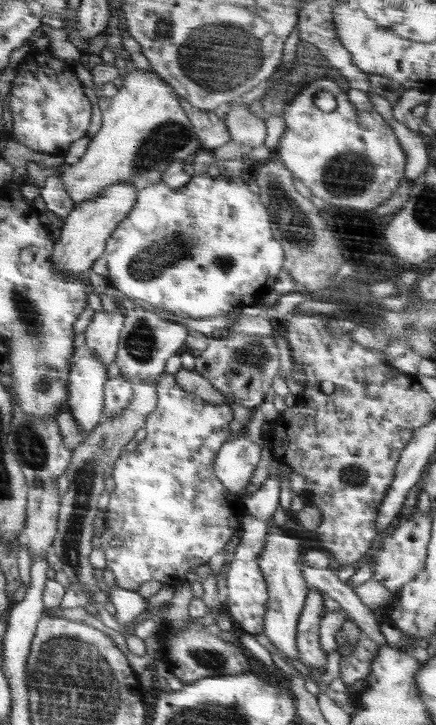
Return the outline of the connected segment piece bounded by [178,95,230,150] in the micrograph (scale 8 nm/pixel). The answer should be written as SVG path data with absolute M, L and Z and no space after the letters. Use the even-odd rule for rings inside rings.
M180 95L178 99L180 99L182 109L189 115L194 131L200 137L202 148L213 150L230 142L230 131L226 128L226 123L218 118L214 111L198 110Z

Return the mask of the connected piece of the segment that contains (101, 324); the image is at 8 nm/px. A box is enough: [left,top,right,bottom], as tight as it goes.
[84,308,123,366]

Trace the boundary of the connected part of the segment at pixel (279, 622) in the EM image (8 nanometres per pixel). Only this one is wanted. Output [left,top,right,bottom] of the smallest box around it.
[257,521,308,662]

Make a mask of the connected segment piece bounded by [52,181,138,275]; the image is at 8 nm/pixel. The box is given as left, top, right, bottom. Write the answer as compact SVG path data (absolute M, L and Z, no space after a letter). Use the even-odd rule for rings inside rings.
M114 183L106 187L98 197L74 205L68 213L64 226L61 227L59 239L54 244L52 262L60 273L82 273L92 266L96 258L102 256L104 244L116 232L118 225L129 216L130 209L137 202L136 187L132 183Z

